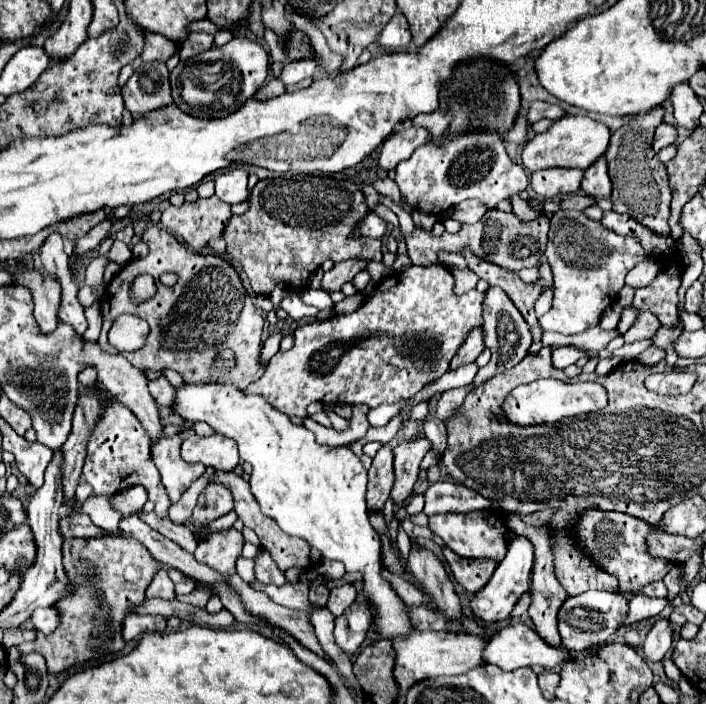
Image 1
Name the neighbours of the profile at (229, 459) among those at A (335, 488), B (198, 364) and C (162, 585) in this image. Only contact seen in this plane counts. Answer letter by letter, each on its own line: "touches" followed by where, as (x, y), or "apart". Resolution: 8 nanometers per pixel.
A: touches (233, 440)
B: apart
C: apart

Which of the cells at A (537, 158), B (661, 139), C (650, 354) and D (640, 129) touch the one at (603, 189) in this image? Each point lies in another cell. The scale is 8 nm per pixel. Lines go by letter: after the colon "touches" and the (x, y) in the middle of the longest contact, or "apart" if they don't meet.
A: touches (593, 162)
B: apart
C: apart
D: touches (609, 176)

